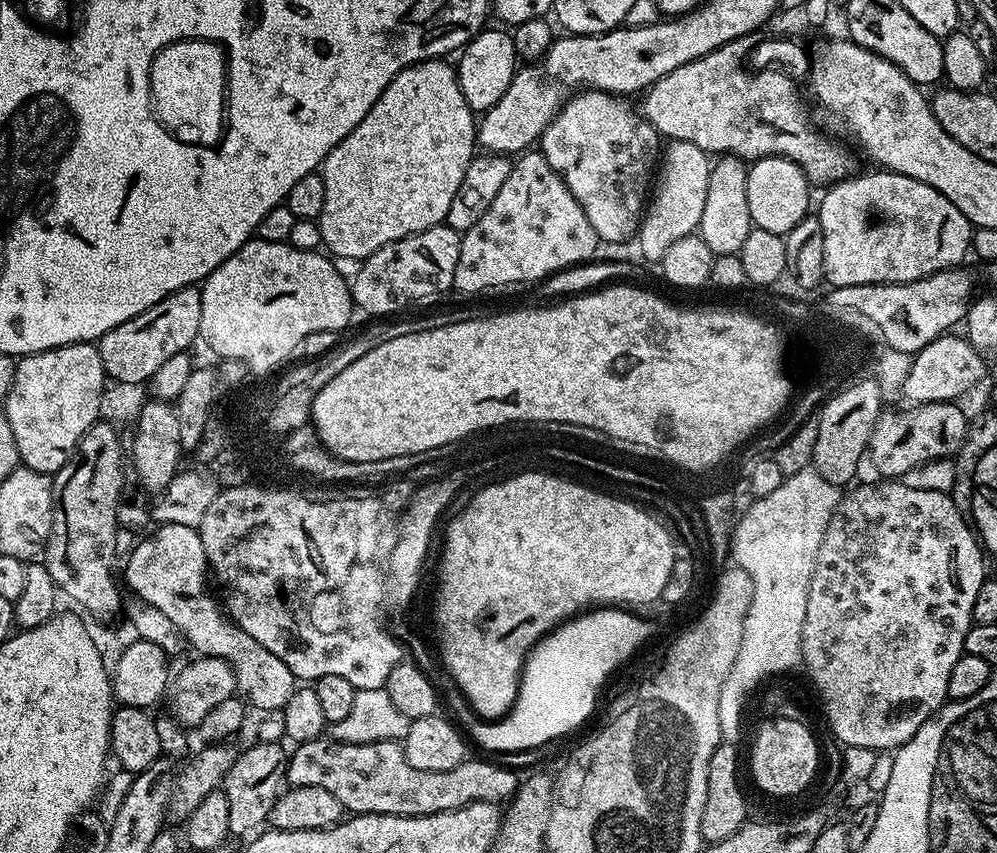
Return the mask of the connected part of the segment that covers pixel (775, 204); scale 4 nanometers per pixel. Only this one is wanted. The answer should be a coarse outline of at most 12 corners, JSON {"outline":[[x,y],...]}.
{"outline":[[792,160],[749,167],[755,227],[787,236],[809,215],[810,181]]}

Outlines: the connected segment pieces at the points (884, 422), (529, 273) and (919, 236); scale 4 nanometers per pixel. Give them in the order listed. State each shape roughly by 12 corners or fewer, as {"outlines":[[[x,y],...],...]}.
{"outlines":[[[956,402],[881,411],[867,459],[884,478],[956,455]],[[541,152],[461,235],[452,288],[540,282],[595,257]],[[853,174],[818,215],[824,279],[905,284],[969,255],[934,186]]]}

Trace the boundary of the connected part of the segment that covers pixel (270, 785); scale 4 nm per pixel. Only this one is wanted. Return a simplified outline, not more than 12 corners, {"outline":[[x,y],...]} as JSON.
{"outline":[[252,742],[222,790],[230,833],[269,823],[286,784],[283,743]]}

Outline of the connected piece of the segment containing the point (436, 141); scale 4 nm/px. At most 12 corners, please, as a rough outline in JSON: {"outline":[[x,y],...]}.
{"outline":[[444,58],[330,150],[318,223],[363,262],[447,221],[478,148]]}

